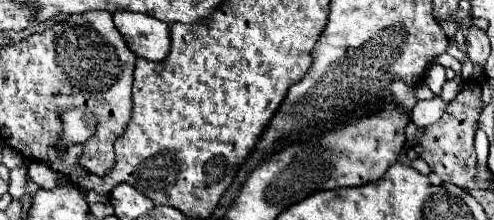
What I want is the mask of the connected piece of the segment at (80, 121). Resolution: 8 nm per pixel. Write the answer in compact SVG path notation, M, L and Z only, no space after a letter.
M67 108L59 114L59 118L63 122L61 136L55 142L59 156L63 156L69 146L85 144L95 134L97 120L89 108Z

